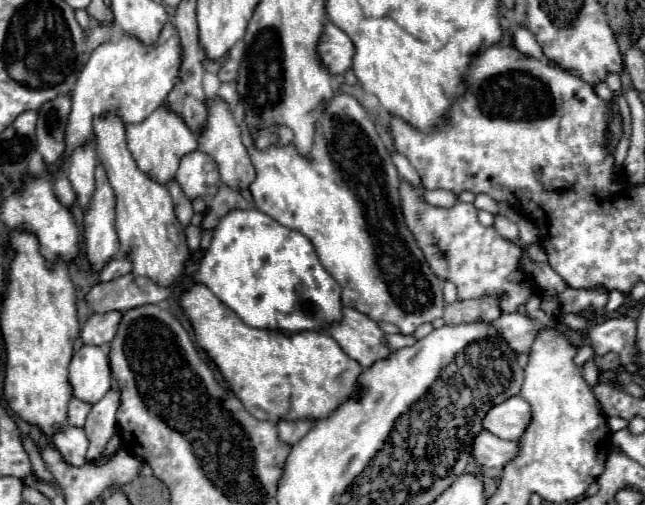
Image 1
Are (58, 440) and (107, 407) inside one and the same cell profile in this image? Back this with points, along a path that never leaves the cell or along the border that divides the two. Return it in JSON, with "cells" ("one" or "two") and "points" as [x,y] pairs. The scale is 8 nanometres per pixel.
{"cells":"two","points":[[83,428],[85,430],[85,435],[87,436],[89,442],[88,451],[86,454],[87,462]]}

